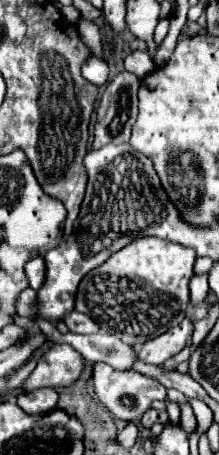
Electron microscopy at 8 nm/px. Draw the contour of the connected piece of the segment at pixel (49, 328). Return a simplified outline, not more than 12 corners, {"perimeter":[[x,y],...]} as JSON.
{"perimeter":[[38,319],[48,339],[72,345],[84,359],[110,363],[114,369],[134,365],[134,351],[118,337],[60,333]]}

